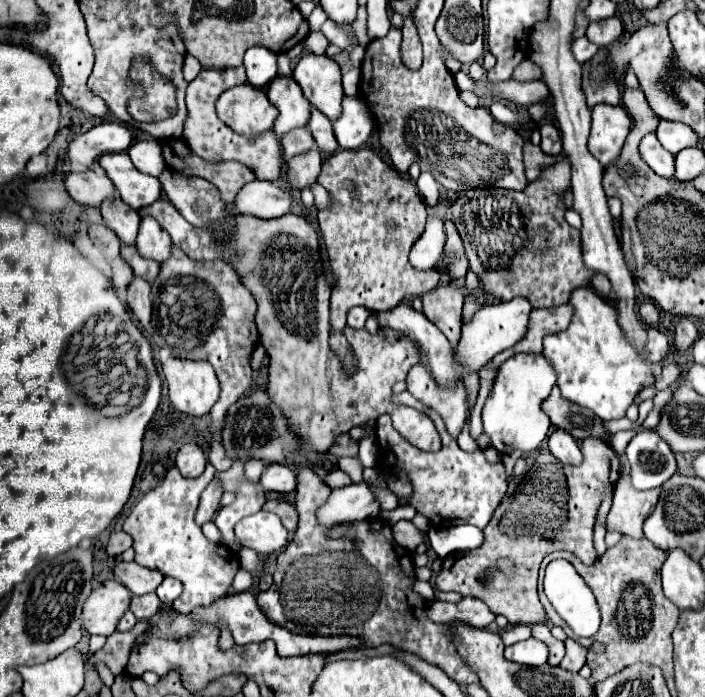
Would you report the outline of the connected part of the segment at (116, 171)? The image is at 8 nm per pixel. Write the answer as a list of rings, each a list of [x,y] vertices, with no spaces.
[[[108,153],[100,157],[102,169],[112,179],[122,201],[132,209],[142,209],[152,205],[160,197],[160,181],[152,175],[140,173],[128,153]]]

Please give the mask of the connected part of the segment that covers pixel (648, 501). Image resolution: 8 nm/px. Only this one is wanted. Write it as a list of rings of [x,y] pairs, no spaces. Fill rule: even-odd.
[[[628,475],[620,477],[614,489],[614,503],[606,517],[606,527],[616,529],[622,535],[642,539],[642,523],[654,511],[660,489],[636,491],[628,485]]]

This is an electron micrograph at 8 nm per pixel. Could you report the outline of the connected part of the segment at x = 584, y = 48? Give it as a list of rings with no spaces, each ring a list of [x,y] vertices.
[[[586,37],[576,39],[576,41],[572,43],[572,53],[574,53],[574,57],[576,57],[578,61],[582,61],[582,63],[590,61],[590,59],[596,55],[598,49],[600,49],[600,47],[594,45],[594,43],[590,43]]]

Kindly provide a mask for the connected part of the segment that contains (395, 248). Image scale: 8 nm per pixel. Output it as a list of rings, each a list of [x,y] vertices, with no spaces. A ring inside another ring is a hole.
[[[362,147],[354,151],[338,149],[322,163],[322,173],[318,175],[318,183],[330,193],[330,205],[322,211],[318,211],[318,223],[322,241],[326,245],[332,273],[336,277],[336,283],[332,287],[332,301],[330,301],[330,347],[336,355],[342,357],[346,363],[346,369],[352,371],[352,353],[348,349],[344,328],[347,325],[347,313],[350,307],[363,306],[372,313],[390,311],[394,309],[402,299],[406,297],[422,297],[426,291],[432,291],[440,283],[438,271],[418,271],[410,265],[408,253],[412,245],[420,239],[426,225],[426,205],[416,195],[416,187],[400,177],[396,171],[392,171],[374,151]],[[344,181],[352,181],[354,189],[348,189]]]

